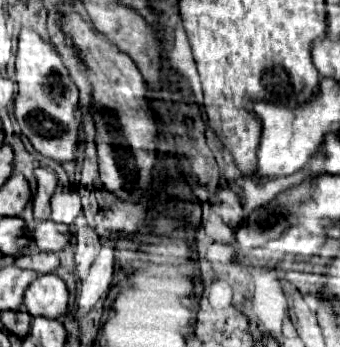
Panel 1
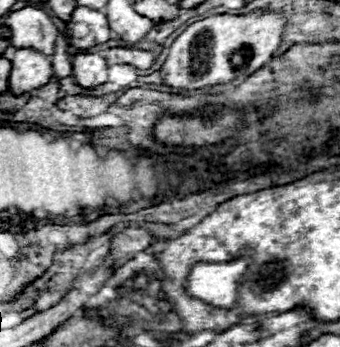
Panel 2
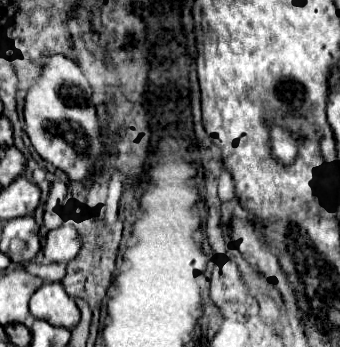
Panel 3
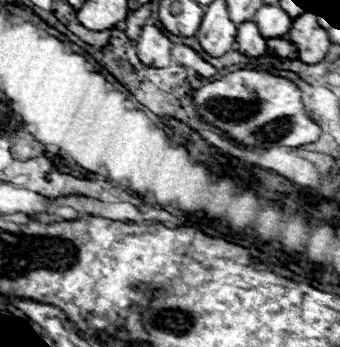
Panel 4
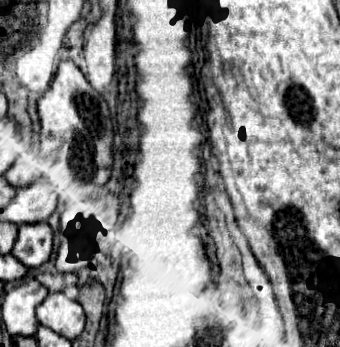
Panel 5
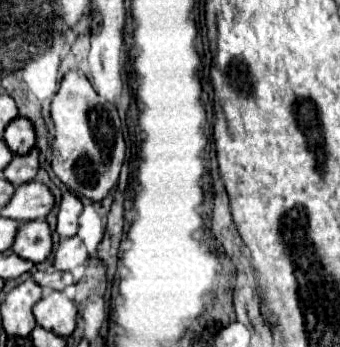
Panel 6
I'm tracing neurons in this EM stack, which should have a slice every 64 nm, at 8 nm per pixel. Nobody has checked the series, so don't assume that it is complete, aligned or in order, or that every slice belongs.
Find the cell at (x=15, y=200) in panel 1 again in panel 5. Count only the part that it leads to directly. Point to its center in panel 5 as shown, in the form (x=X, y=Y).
(x=36, y=202)

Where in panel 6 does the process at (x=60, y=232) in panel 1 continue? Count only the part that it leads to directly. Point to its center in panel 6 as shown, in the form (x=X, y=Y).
(x=71, y=253)

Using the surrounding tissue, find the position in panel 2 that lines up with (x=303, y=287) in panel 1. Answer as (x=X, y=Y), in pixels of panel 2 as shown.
(x=74, y=320)

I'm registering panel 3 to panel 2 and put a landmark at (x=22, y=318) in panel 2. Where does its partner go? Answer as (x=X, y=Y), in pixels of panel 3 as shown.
(x=295, y=338)

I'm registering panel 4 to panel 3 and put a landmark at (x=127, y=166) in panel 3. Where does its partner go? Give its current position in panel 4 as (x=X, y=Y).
(x=197, y=139)

